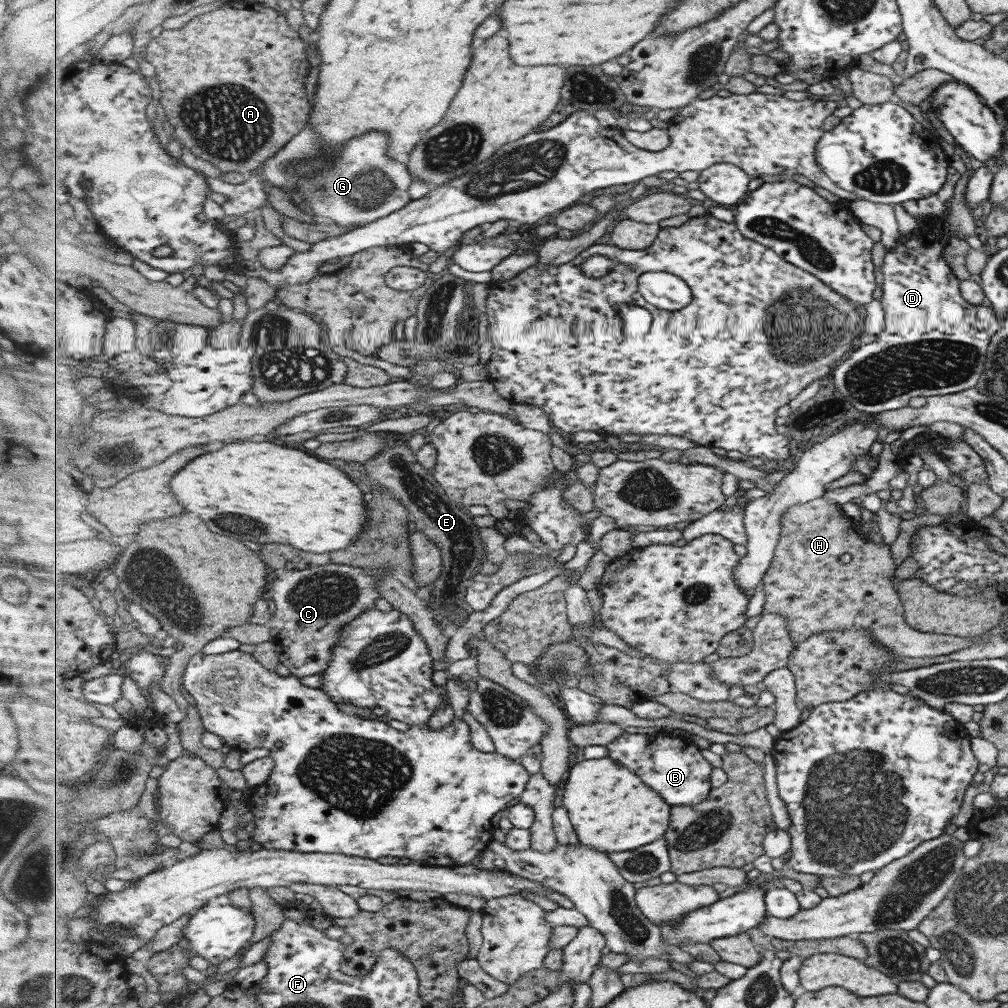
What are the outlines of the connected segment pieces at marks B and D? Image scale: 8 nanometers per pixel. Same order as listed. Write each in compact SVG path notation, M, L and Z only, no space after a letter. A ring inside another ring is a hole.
M660 732L655 736L623 733L608 745L608 749L609 758L637 770L643 782L653 786L653 790L657 790L671 806L697 806L712 792L711 773L714 767L703 758L701 749L691 739L672 738Z
M948 166L945 182L934 195L900 203L907 214L917 219L918 225L910 236L901 236L896 240L883 257L879 301L883 309L883 330L875 336L875 342L862 344L853 350L853 354L849 354L845 362L840 362L831 374L835 389L859 412L877 415L908 406L910 398L954 394L974 387L979 381L985 365L987 346L991 336L1001 328L1001 320L989 308L973 306L961 298L958 291L960 281L942 257L946 239L941 234L932 233L925 223L929 217L946 220L943 204L951 200L958 178L959 173Z

